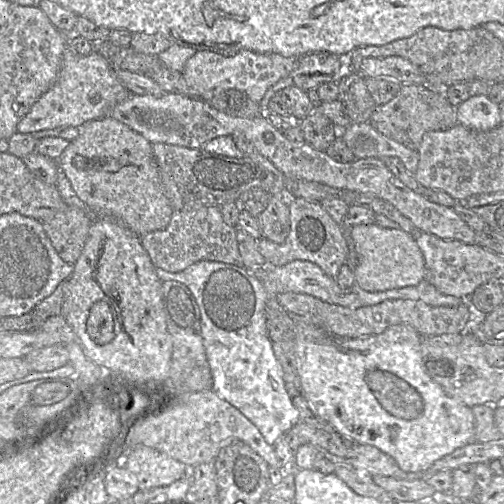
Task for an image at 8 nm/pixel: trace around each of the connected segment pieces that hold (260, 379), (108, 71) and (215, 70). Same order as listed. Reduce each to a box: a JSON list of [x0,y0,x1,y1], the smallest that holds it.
[[156,260,300,445],[17,47,130,134],[181,50,298,103]]

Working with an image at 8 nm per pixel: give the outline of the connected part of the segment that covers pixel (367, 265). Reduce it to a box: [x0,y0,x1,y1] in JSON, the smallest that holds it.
[350,223,425,292]

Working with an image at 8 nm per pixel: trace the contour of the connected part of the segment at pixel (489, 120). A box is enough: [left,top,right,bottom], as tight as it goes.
[456,95,502,131]

